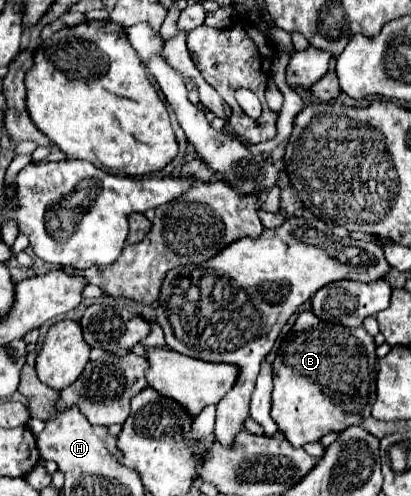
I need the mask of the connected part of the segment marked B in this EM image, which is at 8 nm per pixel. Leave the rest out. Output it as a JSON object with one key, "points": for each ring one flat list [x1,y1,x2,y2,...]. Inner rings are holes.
{"points":[[306,309,298,313,294,327,282,339,278,355,272,363,274,369,274,389,272,389,272,409,270,415,278,423,284,437,294,445,302,447,304,443,318,441,326,433,340,433,350,425,358,425,364,415,370,413,372,401,376,401,376,353,374,339,366,333,364,327,344,327,320,321]]}

